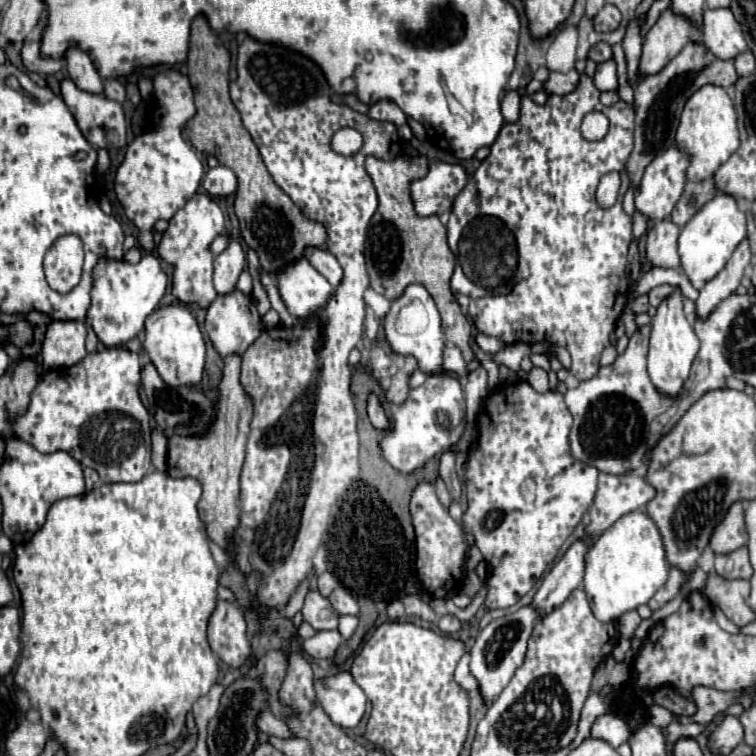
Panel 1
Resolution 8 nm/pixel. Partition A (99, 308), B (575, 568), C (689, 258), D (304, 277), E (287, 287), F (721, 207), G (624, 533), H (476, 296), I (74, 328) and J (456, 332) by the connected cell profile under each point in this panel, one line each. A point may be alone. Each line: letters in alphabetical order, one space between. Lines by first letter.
A
B
C F
D E
G
H
I
J

